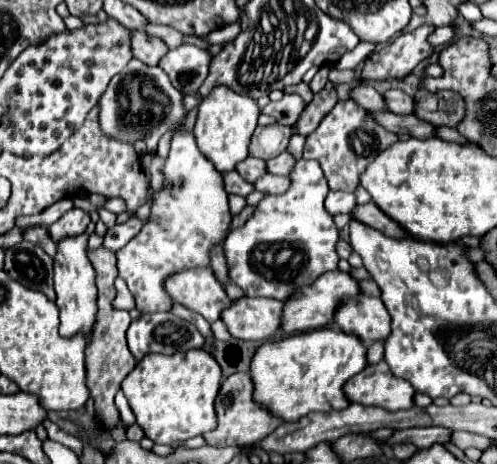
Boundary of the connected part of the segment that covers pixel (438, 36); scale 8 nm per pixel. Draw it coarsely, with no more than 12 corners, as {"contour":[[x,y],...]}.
{"contour":[[451,26],[437,27],[428,37],[433,46],[447,45],[455,37]]}

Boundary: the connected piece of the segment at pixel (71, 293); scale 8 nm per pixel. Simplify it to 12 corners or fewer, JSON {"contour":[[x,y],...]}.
{"contour":[[90,232],[58,240],[60,334],[90,334],[96,316]]}

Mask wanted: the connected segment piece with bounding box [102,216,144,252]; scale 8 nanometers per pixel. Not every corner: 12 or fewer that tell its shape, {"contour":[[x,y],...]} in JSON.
{"contour":[[132,216],[106,232],[102,246],[120,250],[140,232],[144,220]]}

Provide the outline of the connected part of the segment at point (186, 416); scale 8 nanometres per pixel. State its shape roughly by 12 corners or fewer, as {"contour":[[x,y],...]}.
{"contour":[[202,348],[146,354],[122,390],[144,434],[216,428],[222,370]]}

